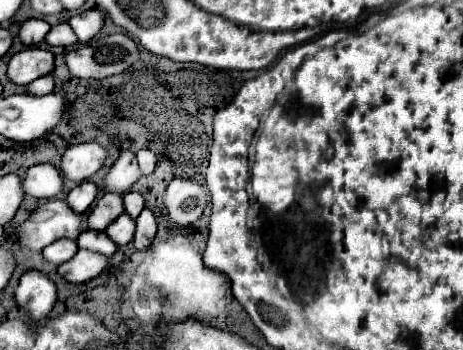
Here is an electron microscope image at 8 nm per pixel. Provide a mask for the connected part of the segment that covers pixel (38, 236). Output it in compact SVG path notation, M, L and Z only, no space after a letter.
M49 200L41 204L27 222L17 228L21 246L41 252L59 238L77 240L81 234L81 214L71 210L65 200Z

